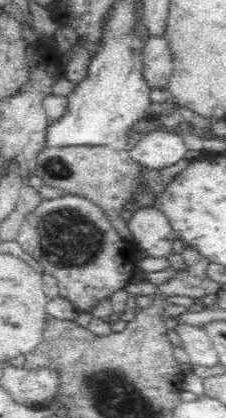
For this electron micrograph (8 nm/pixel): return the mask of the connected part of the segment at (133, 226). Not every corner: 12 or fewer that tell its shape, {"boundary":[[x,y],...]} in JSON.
{"boundary":[[154,206],[127,223],[135,249],[147,256],[173,253],[175,231]]}

